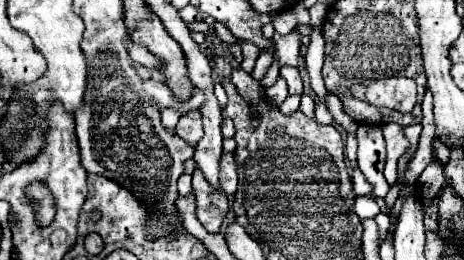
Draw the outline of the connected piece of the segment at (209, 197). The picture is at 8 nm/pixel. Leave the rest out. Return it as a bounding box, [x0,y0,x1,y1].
[192,170,228,232]

